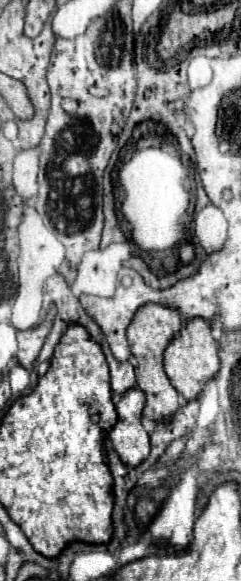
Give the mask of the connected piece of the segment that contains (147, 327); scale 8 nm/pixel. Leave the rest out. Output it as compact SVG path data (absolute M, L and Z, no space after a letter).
M154 302L140 306L128 326L128 342L130 342L132 354L138 360L138 368L136 368L138 388L144 390L144 394L146 394L144 416L148 416L152 420L168 420L180 406L178 392L170 384L170 380L164 372L164 366L162 366L164 348L170 342L170 338L174 338L178 334L180 326L182 326L182 316L180 316L178 308L170 308L170 306L162 306L162 304L154 304Z

